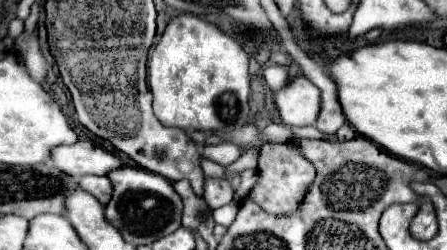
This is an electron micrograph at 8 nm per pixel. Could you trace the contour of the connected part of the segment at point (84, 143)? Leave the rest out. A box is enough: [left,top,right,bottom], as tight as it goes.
[50,140,122,176]

